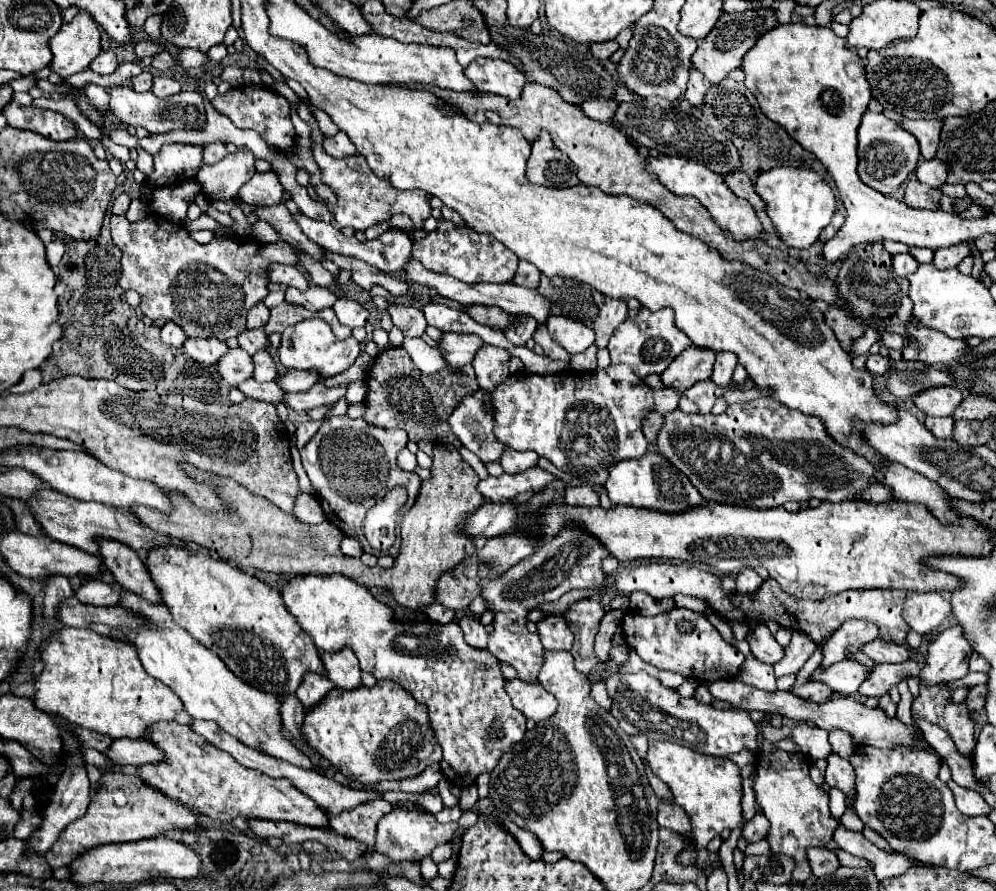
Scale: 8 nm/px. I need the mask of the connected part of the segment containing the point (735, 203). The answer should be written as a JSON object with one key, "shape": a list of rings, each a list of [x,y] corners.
{"shape":[[[658,156],[658,158],[648,158],[648,170],[654,172],[660,182],[672,190],[676,196],[694,196],[700,200],[700,204],[710,212],[712,220],[722,226],[724,232],[728,232],[736,242],[746,242],[760,238],[764,234],[762,224],[750,206],[750,202],[744,202],[744,198],[738,198],[726,184],[724,176],[708,170],[702,164],[696,164],[688,158],[682,156]]]}

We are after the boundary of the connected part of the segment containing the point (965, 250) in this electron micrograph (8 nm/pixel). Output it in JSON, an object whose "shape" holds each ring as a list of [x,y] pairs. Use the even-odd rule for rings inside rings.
{"shape":[[[950,246],[946,250],[936,250],[934,252],[934,266],[938,270],[950,270],[956,268],[968,254],[972,254],[972,246]]]}

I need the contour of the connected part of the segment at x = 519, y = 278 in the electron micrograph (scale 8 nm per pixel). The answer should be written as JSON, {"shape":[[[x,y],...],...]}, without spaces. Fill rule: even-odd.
{"shape":[[[520,262],[518,264],[518,270],[514,274],[514,282],[518,286],[534,288],[534,286],[538,286],[538,276],[540,276],[540,272],[530,262]]]}

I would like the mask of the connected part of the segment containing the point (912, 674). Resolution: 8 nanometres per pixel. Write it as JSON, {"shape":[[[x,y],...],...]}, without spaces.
{"shape":[[[908,660],[904,664],[878,664],[872,672],[870,678],[860,686],[862,696],[874,696],[880,698],[888,694],[892,688],[896,688],[902,680],[916,678],[920,682],[920,670],[924,668],[924,660]]]}

